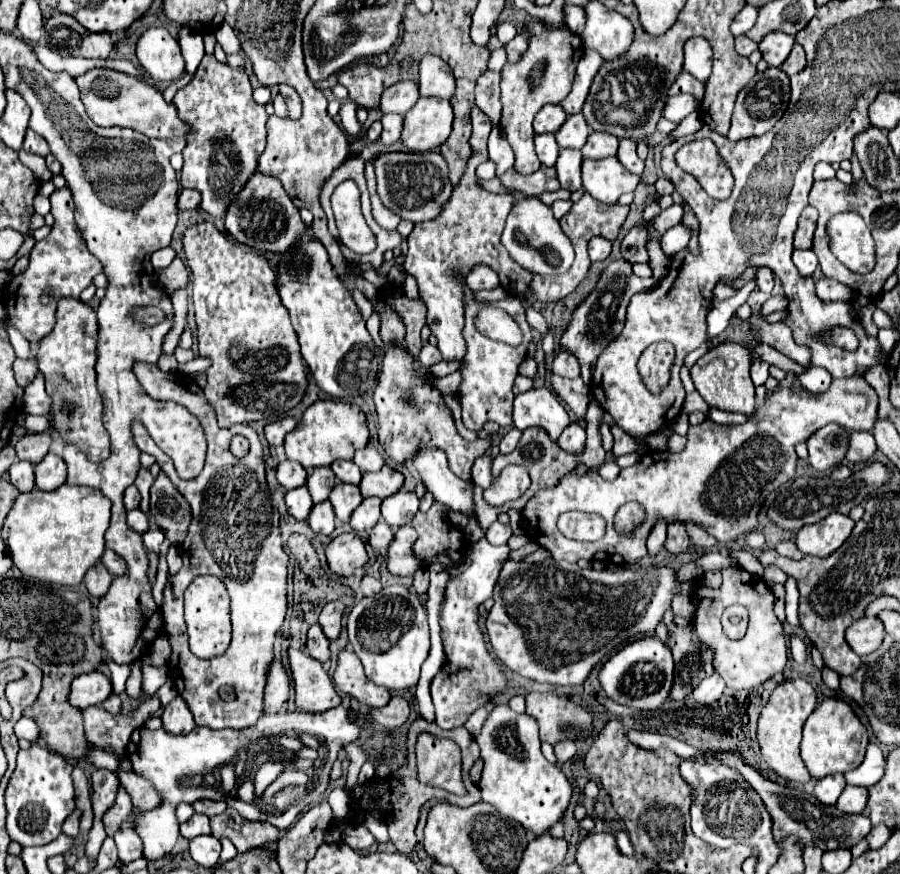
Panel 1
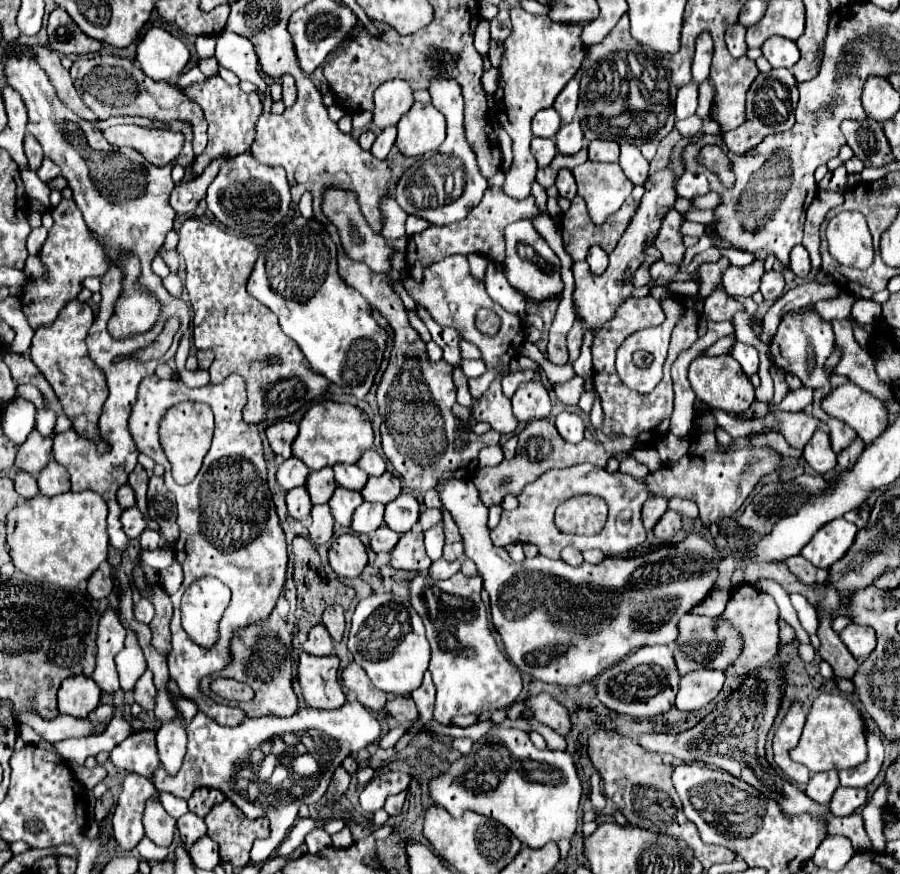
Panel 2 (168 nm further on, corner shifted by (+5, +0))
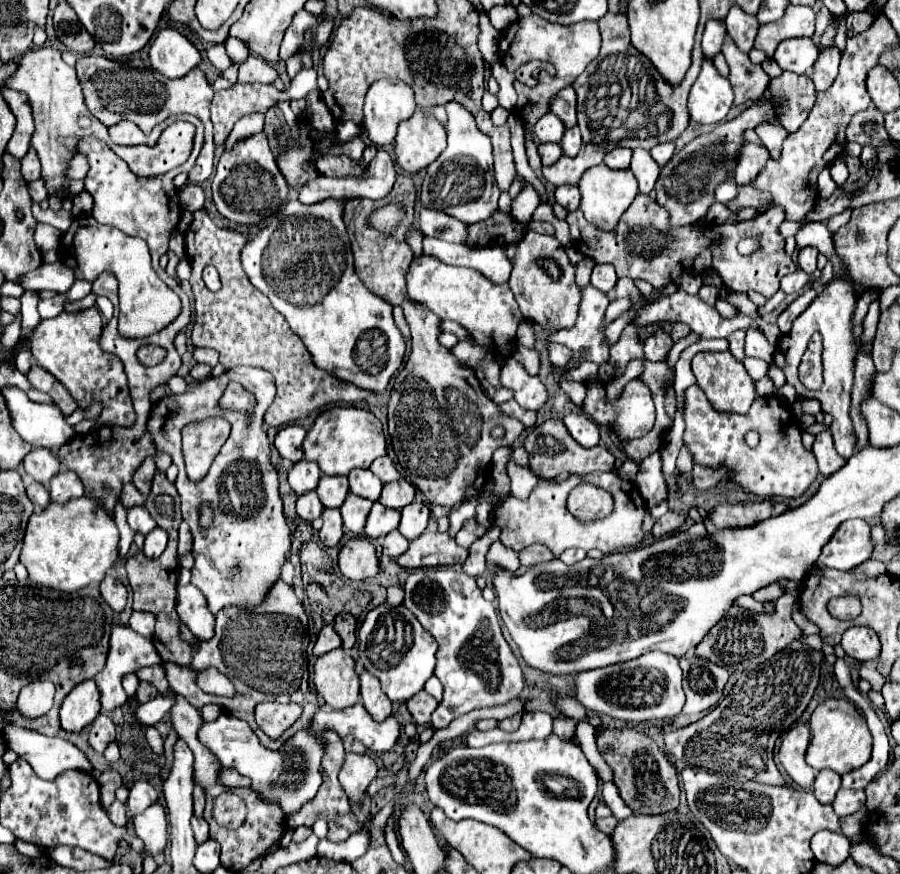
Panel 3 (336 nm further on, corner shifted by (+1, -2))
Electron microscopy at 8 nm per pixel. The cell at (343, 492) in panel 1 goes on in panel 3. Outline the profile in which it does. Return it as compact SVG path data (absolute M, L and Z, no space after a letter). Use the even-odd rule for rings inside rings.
M349 493L345 503L341 505L341 517L343 517L345 529L351 533L361 533L365 527L365 519L367 519L371 505L373 505L373 501L361 499L361 497Z

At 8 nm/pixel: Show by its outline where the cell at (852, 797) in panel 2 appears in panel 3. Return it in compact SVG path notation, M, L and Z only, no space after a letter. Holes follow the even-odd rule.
M839 789L837 797L833 801L833 809L839 817L847 817L857 813L865 805L865 793L863 791L851 791L851 789Z

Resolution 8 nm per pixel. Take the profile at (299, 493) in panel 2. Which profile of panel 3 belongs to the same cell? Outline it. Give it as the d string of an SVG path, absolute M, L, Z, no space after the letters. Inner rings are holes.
M309 491L309 493L303 493L299 499L297 499L297 515L305 521L313 521L321 515L323 511L323 505L317 497L315 491Z

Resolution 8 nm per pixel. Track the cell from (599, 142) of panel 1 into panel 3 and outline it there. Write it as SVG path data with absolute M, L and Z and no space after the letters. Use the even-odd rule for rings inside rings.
M617 147L617 149L613 149L605 155L603 163L609 169L627 169L629 163L631 163L631 151L625 149L625 147Z

